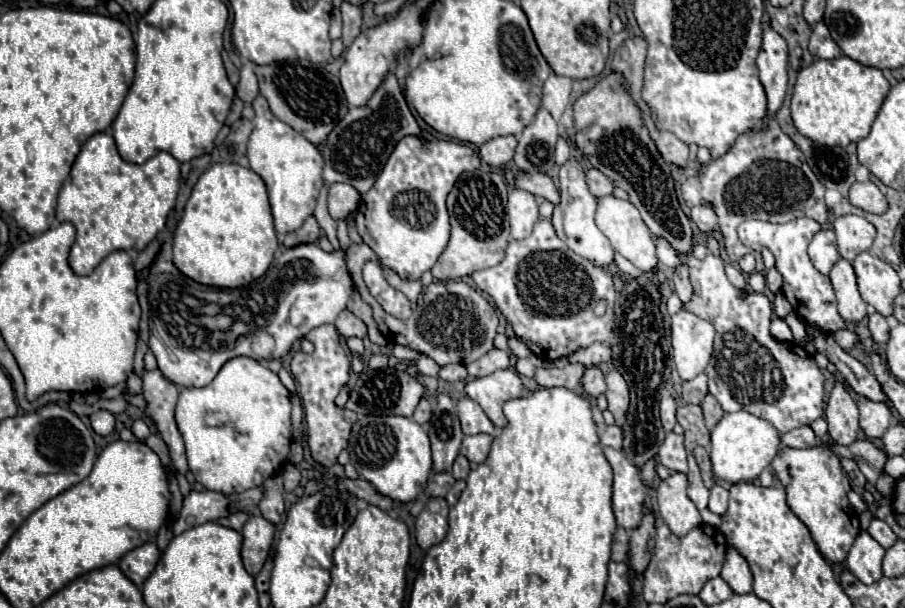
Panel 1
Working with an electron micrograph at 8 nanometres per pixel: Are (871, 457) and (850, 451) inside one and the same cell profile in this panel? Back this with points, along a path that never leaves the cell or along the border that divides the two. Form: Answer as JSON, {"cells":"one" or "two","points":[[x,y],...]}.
{"cells":"one","points":[[862,449]]}

